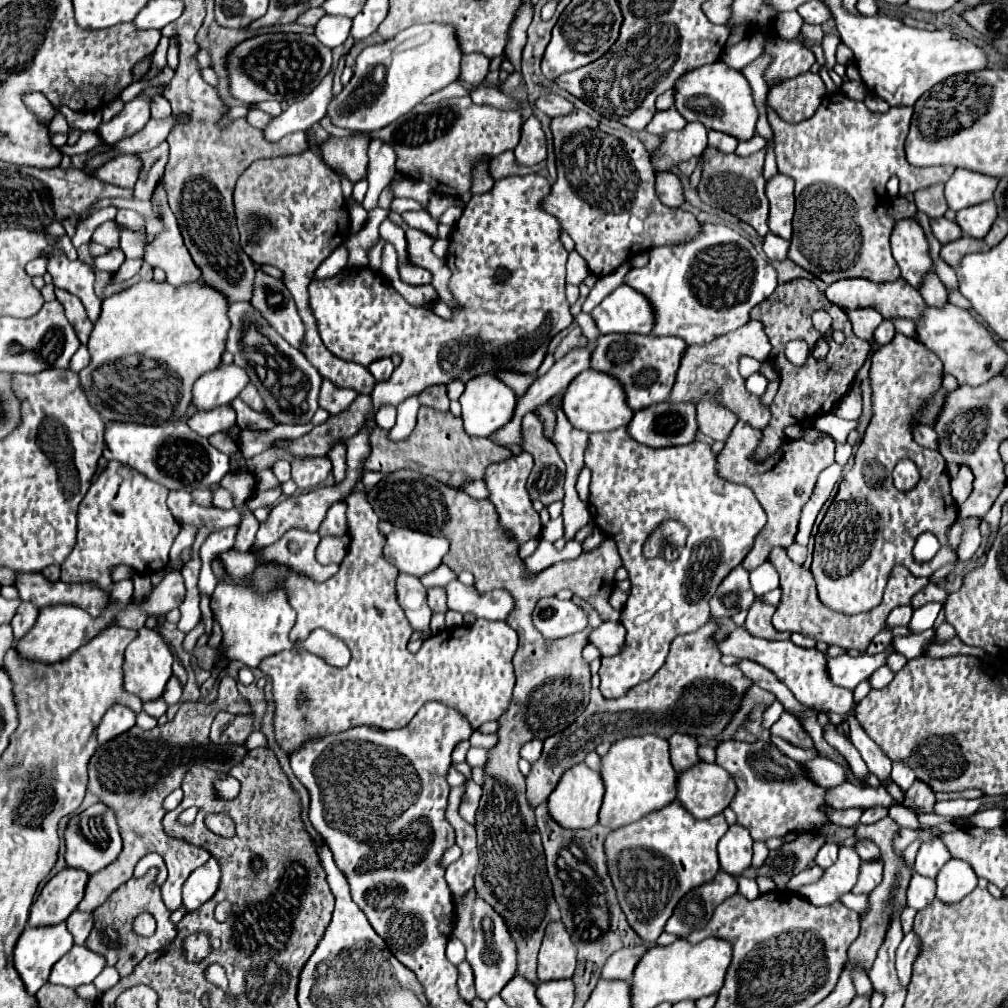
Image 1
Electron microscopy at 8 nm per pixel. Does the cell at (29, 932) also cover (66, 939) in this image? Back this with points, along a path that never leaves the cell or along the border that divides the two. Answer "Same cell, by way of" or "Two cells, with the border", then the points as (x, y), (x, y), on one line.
Same cell, by way of (57, 950)

